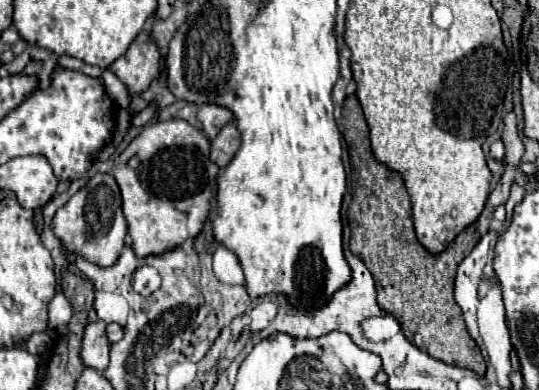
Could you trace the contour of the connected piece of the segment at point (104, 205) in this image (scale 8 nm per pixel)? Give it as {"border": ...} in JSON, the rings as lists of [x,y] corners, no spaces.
{"border":[[[96,173],[90,177],[88,183],[54,213],[52,231],[70,253],[82,255],[86,261],[100,267],[114,265],[126,239],[126,219],[122,215],[122,199],[116,179],[106,173]]]}

